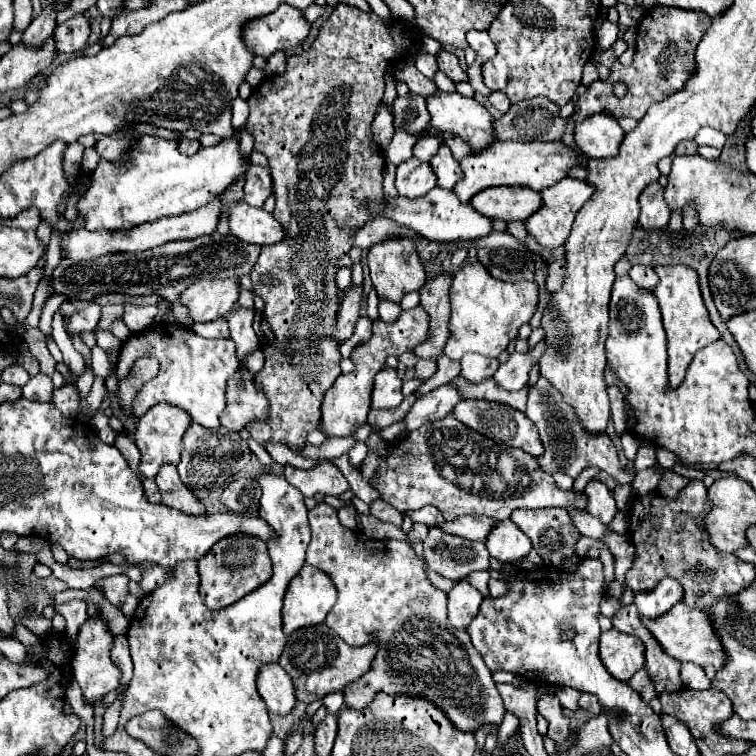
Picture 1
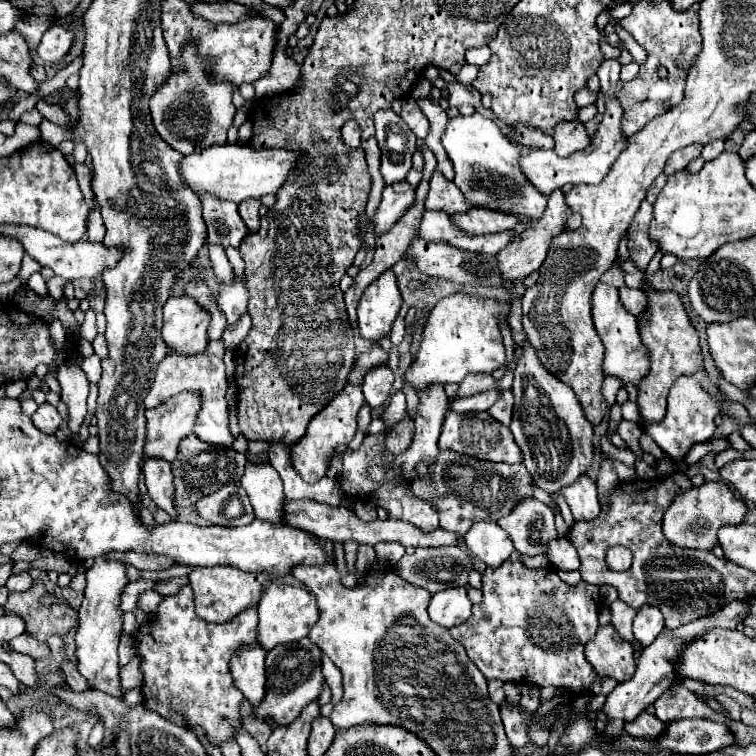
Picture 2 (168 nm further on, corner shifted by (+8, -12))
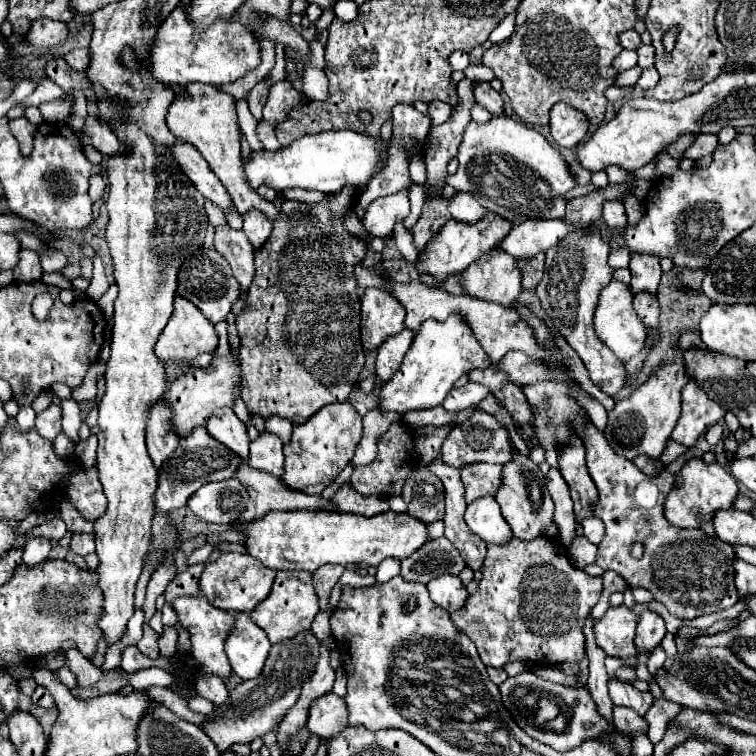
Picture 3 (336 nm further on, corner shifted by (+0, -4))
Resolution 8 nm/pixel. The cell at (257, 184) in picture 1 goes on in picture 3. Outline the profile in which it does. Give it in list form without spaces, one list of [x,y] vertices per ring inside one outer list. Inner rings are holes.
[[[252,208],[244,214],[244,234],[248,236],[254,248],[260,248],[272,232],[272,222],[266,218],[264,212]]]

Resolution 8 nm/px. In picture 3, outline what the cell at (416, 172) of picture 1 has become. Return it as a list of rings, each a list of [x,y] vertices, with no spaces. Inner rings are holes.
[[[404,188],[396,194],[374,200],[374,204],[370,204],[370,210],[366,210],[362,224],[366,226],[370,236],[386,238],[392,234],[394,224],[402,222],[408,214],[410,214],[410,198],[408,190]]]

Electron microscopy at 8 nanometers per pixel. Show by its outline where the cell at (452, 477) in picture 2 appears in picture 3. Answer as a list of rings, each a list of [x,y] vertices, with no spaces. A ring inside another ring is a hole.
[[[466,464],[460,468],[460,478],[466,486],[466,502],[472,504],[484,496],[496,496],[502,486],[502,466],[500,464]]]

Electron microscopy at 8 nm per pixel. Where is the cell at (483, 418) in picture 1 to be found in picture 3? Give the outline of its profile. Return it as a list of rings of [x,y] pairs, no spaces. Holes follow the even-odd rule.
[[[474,410],[474,414],[466,422],[462,422],[450,430],[450,434],[446,436],[446,440],[442,444],[442,460],[446,460],[446,464],[450,464],[454,468],[460,468],[460,466],[472,464],[472,462],[506,464],[512,458],[514,458],[514,444],[508,434],[508,428],[502,426],[496,420],[496,416],[492,416],[484,410]]]

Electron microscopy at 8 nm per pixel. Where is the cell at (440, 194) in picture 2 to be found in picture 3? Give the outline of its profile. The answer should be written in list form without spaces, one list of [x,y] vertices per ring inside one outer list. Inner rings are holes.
[[[454,192],[448,200],[448,212],[454,220],[474,224],[486,214],[486,210],[474,200],[474,196],[470,196],[470,192]]]

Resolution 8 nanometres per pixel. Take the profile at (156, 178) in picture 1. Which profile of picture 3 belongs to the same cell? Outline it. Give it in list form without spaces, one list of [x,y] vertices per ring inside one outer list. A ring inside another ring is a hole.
[[[352,130],[320,132],[302,136],[274,152],[250,150],[250,154],[242,158],[242,170],[252,190],[258,190],[260,186],[270,186],[278,192],[284,188],[306,188],[332,194],[346,184],[366,186],[372,176],[376,176],[386,166],[388,146],[390,142],[380,142],[378,146],[372,136],[358,134]]]

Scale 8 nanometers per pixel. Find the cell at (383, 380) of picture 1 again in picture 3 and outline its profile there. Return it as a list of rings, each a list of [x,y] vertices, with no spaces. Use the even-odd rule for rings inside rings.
[[[402,330],[398,336],[392,336],[378,348],[376,356],[376,376],[382,382],[388,382],[394,372],[400,368],[410,344],[412,344],[414,332],[412,330]]]

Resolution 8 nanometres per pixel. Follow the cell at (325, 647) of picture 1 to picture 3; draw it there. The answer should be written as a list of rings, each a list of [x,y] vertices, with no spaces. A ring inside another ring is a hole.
[[[310,630],[274,644],[258,680],[246,680],[238,688],[230,690],[230,700],[218,706],[216,714],[204,726],[204,732],[216,744],[216,748],[220,752],[226,752],[234,742],[248,744],[250,740],[274,730],[286,712],[298,702],[302,686],[312,678],[320,654],[318,650],[320,640]]]

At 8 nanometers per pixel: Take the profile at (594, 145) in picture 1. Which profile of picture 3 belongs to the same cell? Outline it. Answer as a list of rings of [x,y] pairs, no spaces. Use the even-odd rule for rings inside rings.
[[[556,104],[550,112],[550,132],[562,148],[576,148],[588,134],[588,120],[576,108]]]

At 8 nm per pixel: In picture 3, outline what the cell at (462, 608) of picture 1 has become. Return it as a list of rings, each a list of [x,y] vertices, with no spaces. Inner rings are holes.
[[[438,576],[428,584],[432,600],[446,612],[458,612],[468,600],[468,590],[458,576]]]

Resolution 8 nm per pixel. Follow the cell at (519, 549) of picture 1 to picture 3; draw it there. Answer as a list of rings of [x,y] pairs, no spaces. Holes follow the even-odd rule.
[[[482,498],[468,506],[466,510],[466,524],[468,528],[480,536],[486,544],[504,546],[512,540],[512,530],[504,520],[498,502],[494,498]]]

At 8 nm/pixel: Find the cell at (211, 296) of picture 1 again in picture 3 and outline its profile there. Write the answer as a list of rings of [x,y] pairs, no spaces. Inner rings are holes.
[[[174,298],[174,312],[158,338],[156,352],[162,362],[170,358],[194,358],[202,352],[214,352],[218,334],[202,312],[186,298]]]

